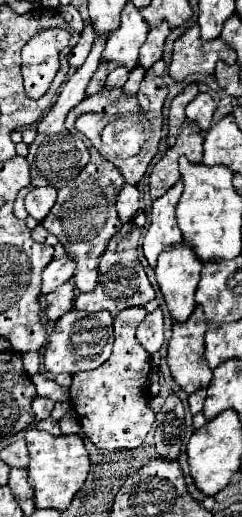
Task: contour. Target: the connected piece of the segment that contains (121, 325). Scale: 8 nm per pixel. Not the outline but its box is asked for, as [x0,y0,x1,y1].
[69,307,155,451]

